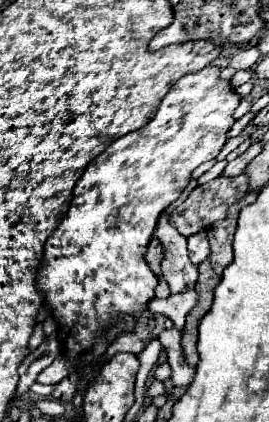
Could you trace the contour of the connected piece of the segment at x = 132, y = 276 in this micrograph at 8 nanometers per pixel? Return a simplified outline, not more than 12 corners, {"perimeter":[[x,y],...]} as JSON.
{"perimeter":[[184,75],[86,167],[38,287],[80,357],[158,279],[160,213],[240,103]]}

